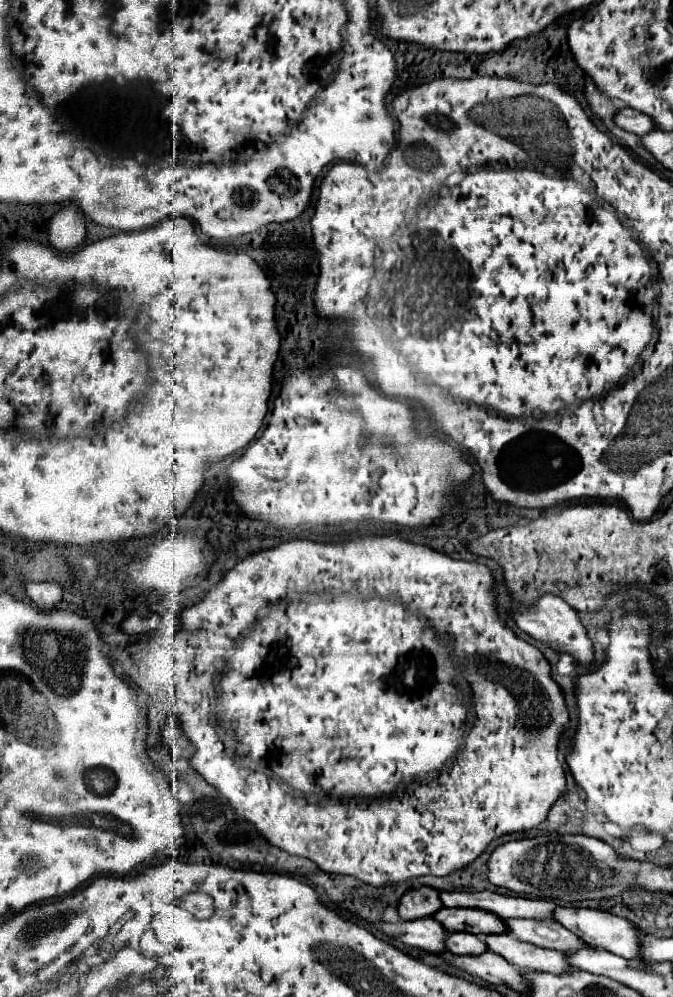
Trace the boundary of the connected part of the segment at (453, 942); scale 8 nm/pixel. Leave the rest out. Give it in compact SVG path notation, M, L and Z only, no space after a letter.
M447 933L445 947L457 955L479 955L487 951L487 945L481 935L467 935L467 933Z

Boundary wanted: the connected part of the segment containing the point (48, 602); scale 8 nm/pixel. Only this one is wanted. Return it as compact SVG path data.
M27 581L25 589L27 589L29 599L37 607L41 607L41 609L53 609L63 599L61 585L57 585L57 583L49 583L49 581Z

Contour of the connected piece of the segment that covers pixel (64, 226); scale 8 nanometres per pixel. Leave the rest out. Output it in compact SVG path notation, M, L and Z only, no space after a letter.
M65 207L49 223L49 243L59 253L73 253L85 239L85 221L75 207Z

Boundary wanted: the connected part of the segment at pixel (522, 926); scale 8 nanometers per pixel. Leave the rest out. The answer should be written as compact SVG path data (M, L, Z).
M505 919L503 923L507 923L507 931L511 935L537 947L557 951L577 951L587 947L581 943L581 939L571 935L571 931L551 919Z

